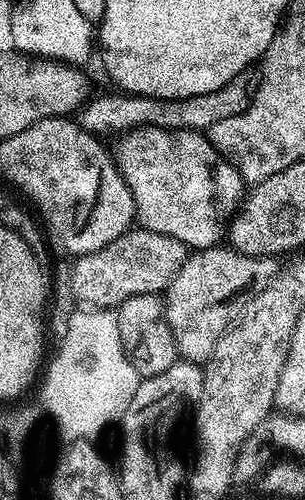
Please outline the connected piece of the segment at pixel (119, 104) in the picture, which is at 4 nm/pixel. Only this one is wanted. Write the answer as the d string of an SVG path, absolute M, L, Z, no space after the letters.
M242 79L231 80L224 88L209 90L209 94L197 94L185 100L153 100L148 96L114 94L115 96L95 96L77 116L79 127L93 136L122 137L135 128L164 128L170 132L202 132L217 126L221 118L229 118L243 111L249 103L249 88L243 85Z

